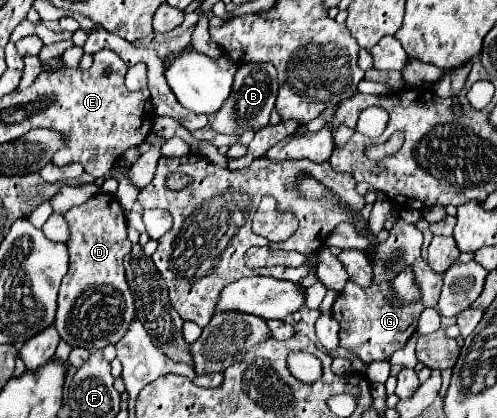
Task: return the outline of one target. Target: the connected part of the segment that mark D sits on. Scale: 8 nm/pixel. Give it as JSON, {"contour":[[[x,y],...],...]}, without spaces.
{"contour":[[[97,193],[87,203],[67,211],[65,221],[71,231],[71,239],[67,243],[71,263],[69,263],[69,273],[63,277],[63,283],[59,289],[59,307],[57,307],[55,327],[59,337],[67,341],[71,347],[85,347],[89,351],[105,349],[107,345],[115,345],[125,335],[125,329],[129,329],[129,321],[133,321],[135,317],[133,295],[129,291],[129,285],[125,281],[125,271],[123,271],[123,257],[131,249],[131,243],[127,241],[125,213],[115,195]]]}

